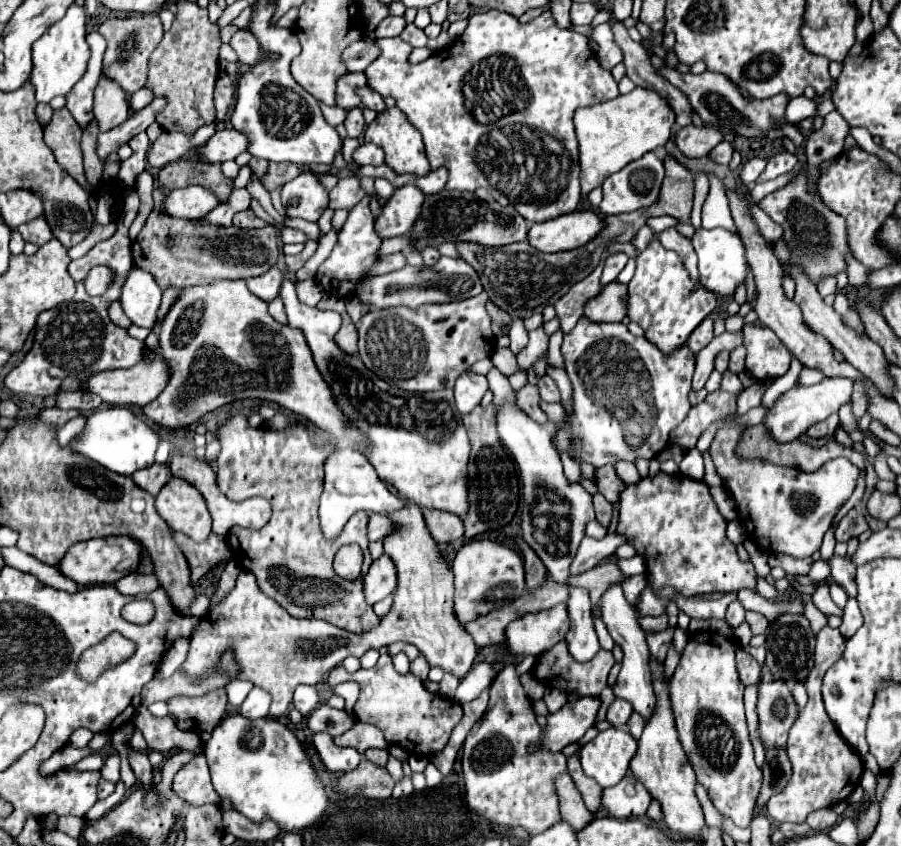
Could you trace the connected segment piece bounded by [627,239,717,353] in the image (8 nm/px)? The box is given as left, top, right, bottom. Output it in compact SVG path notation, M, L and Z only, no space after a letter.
M655 239L645 251L637 255L637 271L629 281L629 305L627 315L631 321L639 323L645 329L645 337L655 343L665 353L681 347L689 333L717 307L717 295L703 287L699 281L693 281L685 263L679 261L679 255L663 249Z

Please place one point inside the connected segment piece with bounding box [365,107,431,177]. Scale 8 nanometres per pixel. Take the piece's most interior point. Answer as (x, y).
(404, 152)

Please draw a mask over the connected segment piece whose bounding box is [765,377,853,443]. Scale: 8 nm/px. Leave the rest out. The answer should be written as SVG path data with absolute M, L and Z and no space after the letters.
M829 377L811 387L793 387L773 405L773 409L765 419L765 427L773 439L783 443L793 441L801 437L811 425L837 413L843 405L851 405L851 393L853 393L853 381L847 377Z

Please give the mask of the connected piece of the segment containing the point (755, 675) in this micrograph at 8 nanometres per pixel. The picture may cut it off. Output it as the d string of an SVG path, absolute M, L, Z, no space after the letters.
M739 647L739 649L737 649L737 671L739 671L739 677L741 677L741 683L743 683L743 685L753 685L753 683L759 681L761 667L759 667L759 663L747 653L745 647Z

